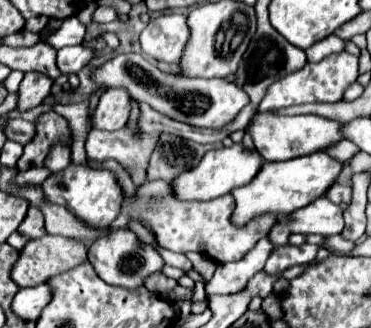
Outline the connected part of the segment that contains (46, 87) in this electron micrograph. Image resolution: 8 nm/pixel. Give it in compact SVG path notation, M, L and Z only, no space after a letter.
M26 73L24 81L20 83L20 99L18 99L18 109L30 109L40 105L52 87L52 79L44 77L42 73Z

